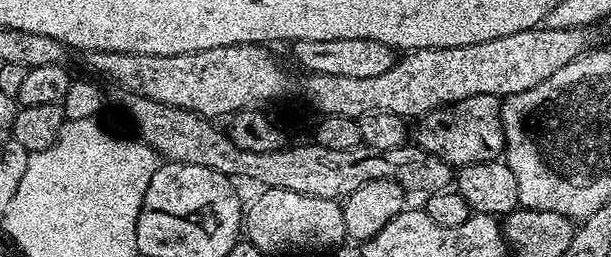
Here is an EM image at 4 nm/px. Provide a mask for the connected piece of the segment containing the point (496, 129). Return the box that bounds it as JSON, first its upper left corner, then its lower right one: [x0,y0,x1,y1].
[415,94,505,170]

